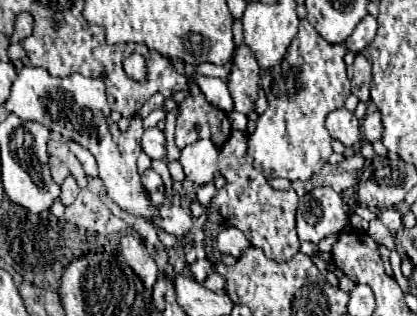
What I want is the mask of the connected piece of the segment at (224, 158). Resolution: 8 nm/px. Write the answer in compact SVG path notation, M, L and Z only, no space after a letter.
M231 131L231 137L219 153L219 171L225 175L227 185L219 189L213 197L211 207L219 211L225 225L237 227L245 233L249 245L259 247L265 257L271 261L289 261L299 251L299 237L295 231L295 211L297 211L297 193L293 191L275 191L267 179L255 171L253 159L247 153L245 133Z

